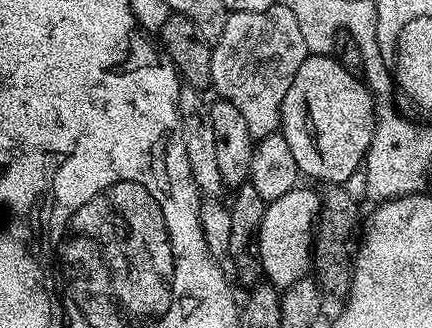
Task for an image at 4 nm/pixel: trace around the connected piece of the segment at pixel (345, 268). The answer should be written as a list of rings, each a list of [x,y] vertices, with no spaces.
[[[340,184],[329,185],[321,195],[320,212],[315,223],[314,244],[311,246],[311,269],[319,287],[327,294],[346,299],[351,288],[353,256],[356,244],[351,240],[362,224],[355,198]]]

